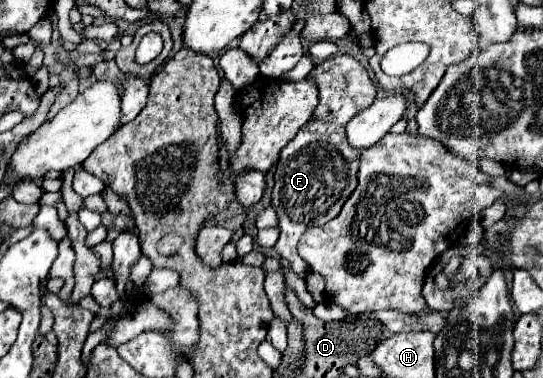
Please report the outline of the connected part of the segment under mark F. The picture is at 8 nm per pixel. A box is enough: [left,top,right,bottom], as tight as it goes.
[273,55,377,279]

